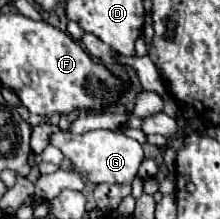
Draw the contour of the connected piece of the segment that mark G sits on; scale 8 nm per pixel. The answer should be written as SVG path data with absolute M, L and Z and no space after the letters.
M55 131L49 135L49 143L59 147L65 157L73 161L79 175L95 185L99 183L133 183L139 165L143 161L143 147L139 141L125 137L119 131L87 131L83 135L73 135L69 131Z

